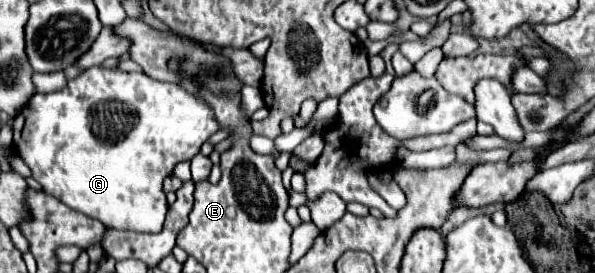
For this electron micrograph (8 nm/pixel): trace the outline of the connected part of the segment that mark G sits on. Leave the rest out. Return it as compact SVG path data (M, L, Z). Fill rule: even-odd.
M88 68L66 88L48 94L36 94L22 110L22 126L16 136L16 152L30 166L32 176L44 186L44 192L56 196L68 208L78 210L90 218L116 230L158 232L162 230L168 210L162 182L172 174L178 162L190 160L202 144L220 130L214 110L186 94L178 84L158 82L144 72L118 72L104 68Z

